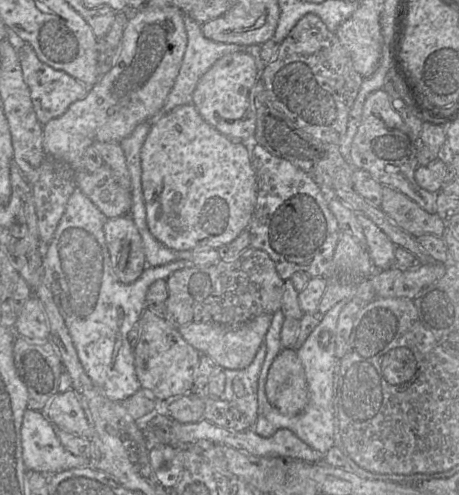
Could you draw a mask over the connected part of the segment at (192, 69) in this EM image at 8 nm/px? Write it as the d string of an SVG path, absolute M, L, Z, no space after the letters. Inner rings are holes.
M185 17L185 29L188 36L187 47L179 73L163 107L163 113L165 114L182 105L192 104L193 93L201 77L215 64L216 61L227 54L239 51L247 52L254 57L259 73L264 66L260 57L259 45L242 46L239 44L218 43L212 41L203 35L201 24L190 17Z

